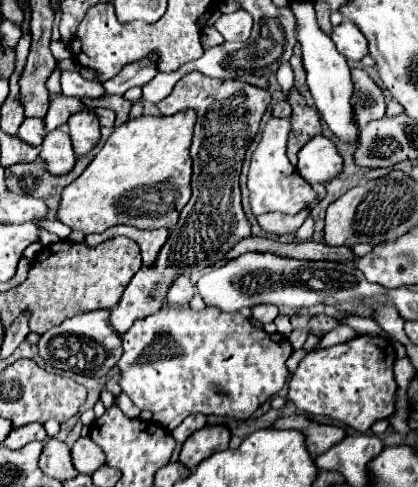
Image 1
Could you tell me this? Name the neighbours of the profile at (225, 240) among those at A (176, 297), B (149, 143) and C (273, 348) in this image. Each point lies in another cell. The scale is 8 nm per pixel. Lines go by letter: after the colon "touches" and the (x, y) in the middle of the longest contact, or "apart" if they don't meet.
A: touches (173, 283)
B: touches (189, 148)
C: touches (143, 318)

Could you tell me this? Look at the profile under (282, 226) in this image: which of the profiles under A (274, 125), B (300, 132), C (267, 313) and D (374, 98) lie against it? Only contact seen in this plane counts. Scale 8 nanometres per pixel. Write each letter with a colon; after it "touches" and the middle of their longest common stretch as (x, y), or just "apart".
A: touches (283, 213)
B: apart
C: apart
D: apart

